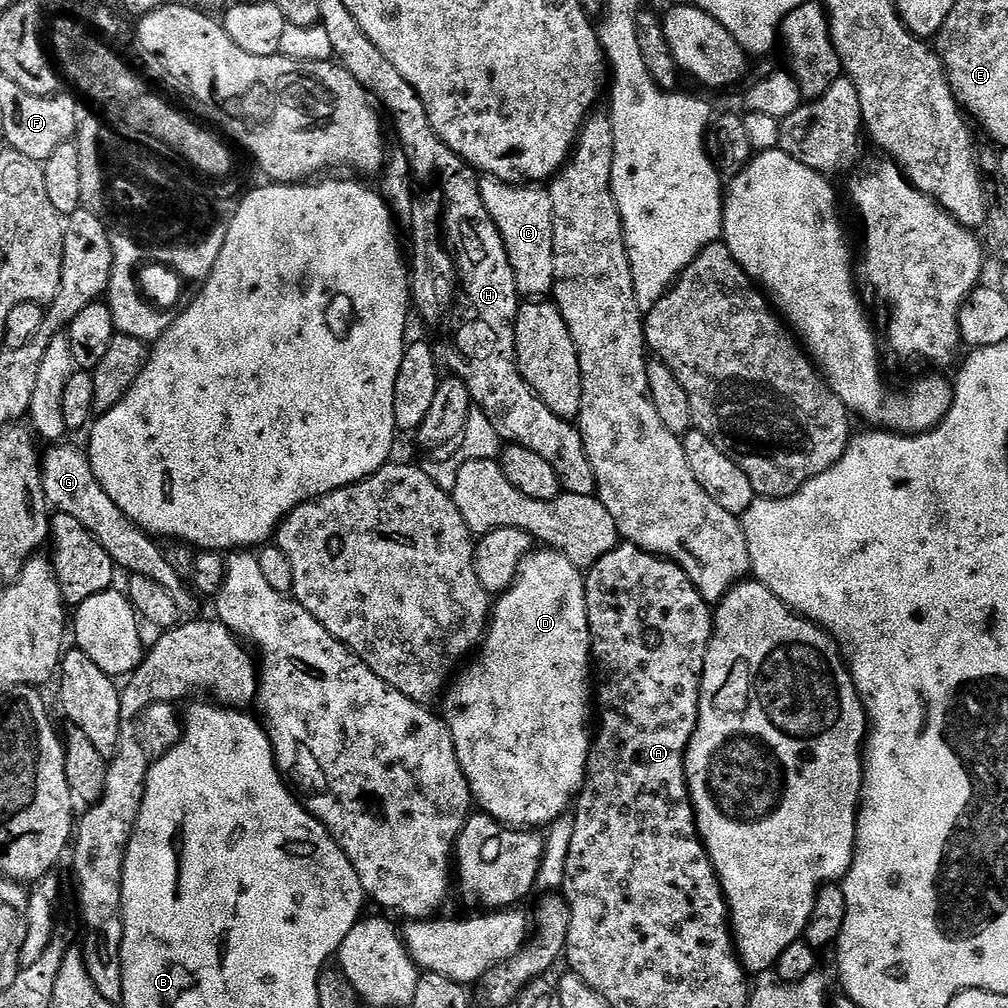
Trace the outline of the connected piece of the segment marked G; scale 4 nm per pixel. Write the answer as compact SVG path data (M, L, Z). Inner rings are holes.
M68 443L49 447L52 449L48 453L45 451L42 456L44 493L49 505L56 512L70 514L70 518L78 518L78 522L82 522L82 526L90 530L90 534L102 546L102 550L110 554L117 569L124 571L125 568L125 573L158 582L158 586L162 586L162 590L166 590L166 594L170 594L170 598L178 602L180 613L192 614L188 612L195 610L197 597L186 583L185 577L180 576L174 570L174 566L170 566L170 562L166 562L164 548L156 545L159 543L143 528L138 527L125 512L118 510L110 494L102 490L98 478L94 478L87 451L83 447L75 448Z

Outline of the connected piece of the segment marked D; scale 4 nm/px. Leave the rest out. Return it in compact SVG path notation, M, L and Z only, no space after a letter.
M555 550L532 551L521 564L520 572L516 575L512 587L495 601L490 612L490 623L485 631L483 641L475 653L475 656L477 655L476 661L468 669L465 667L459 673L459 676L461 675L460 681L458 681L458 676L458 679L447 689L446 695L443 697L442 705L444 704L445 712L443 715L445 717L452 716L450 731L454 750L468 779L472 799L478 808L480 804L479 811L483 815L491 816L502 826L521 830L547 829L573 807L580 789L584 787L584 781L588 775L588 754L592 751L594 739L593 733L591 731L588 733L588 715L591 712L593 715L594 712L594 665L592 663L592 635L590 634L588 607L586 606L585 579L585 573L576 568L574 562L570 562L570 558L566 558L560 552Z

